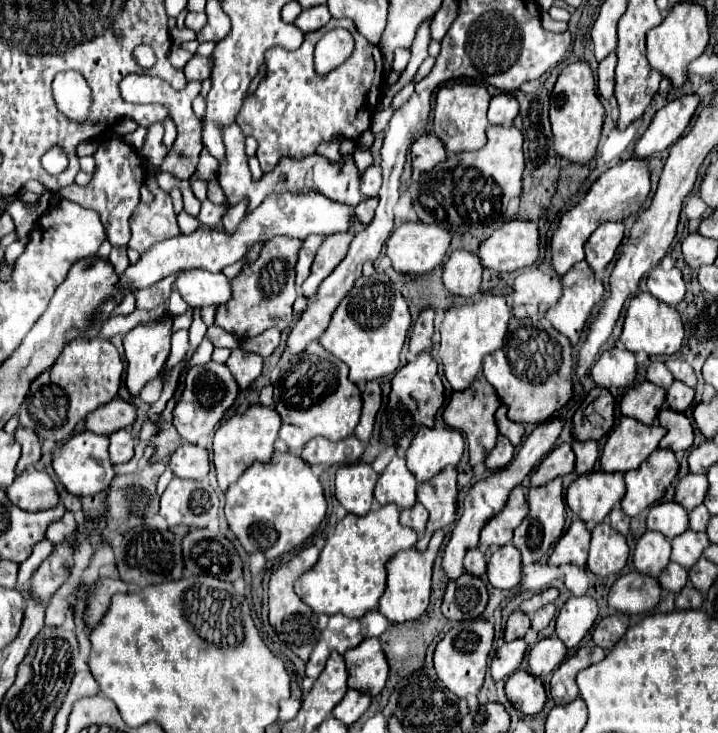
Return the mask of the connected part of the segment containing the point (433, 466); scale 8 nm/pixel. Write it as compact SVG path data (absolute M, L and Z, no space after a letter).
M421 427L411 441L405 461L419 483L433 479L447 465L457 467L465 451L463 435L451 427Z

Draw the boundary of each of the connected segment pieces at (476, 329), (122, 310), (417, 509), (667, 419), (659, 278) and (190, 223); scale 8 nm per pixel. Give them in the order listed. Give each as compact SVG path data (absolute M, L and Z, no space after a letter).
M483 295L477 303L451 307L449 311L445 311L445 319L439 327L441 333L439 357L443 363L445 377L455 391L467 389L467 385L477 377L477 373L481 371L483 355L503 347L509 319L511 319L511 297L507 295Z
M130 293L125 296L123 301L119 303L119 307L115 307L115 315L129 315L129 313L133 313L136 308L136 300L135 296Z
M415 503L415 507L411 507L411 511L401 511L399 523L405 525L405 527L411 527L413 531L417 531L417 535L423 535L427 517L429 517L429 513L425 511L425 507L421 503Z
M663 407L659 413L659 423L661 427L667 429L667 435L659 443L661 449L671 449L677 453L677 451L687 451L693 445L693 427L687 415Z
M657 265L647 277L647 289L655 299L671 307L681 303L685 297L685 283L677 267L673 267L671 271L665 271L661 265Z
M181 211L181 213L177 215L177 221L179 221L179 229L181 229L183 235L187 235L187 233L191 233L191 231L195 231L195 229L199 227L199 221L197 221L195 217L187 215L185 211Z

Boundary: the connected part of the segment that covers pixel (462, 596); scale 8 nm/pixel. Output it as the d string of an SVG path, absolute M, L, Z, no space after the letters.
M463 573L461 577L449 581L443 597L443 615L451 621L473 621L479 619L487 607L487 587L485 583L471 575Z

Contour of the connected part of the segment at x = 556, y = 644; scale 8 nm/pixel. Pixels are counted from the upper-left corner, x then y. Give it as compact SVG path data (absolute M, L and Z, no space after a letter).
M547 637L535 643L529 651L529 669L535 677L545 679L567 655L567 647L559 637Z

